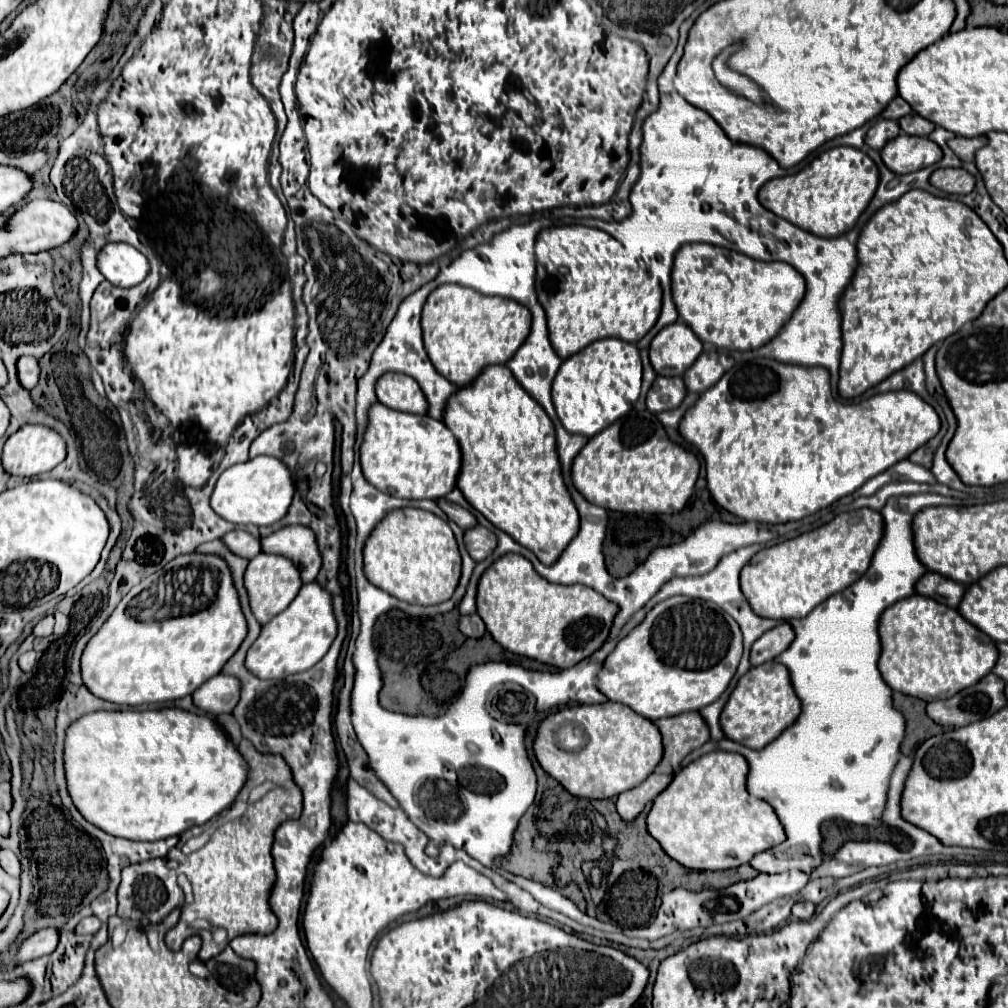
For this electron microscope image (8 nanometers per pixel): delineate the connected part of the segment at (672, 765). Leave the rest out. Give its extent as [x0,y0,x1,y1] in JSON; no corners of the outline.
[653,711,710,775]

